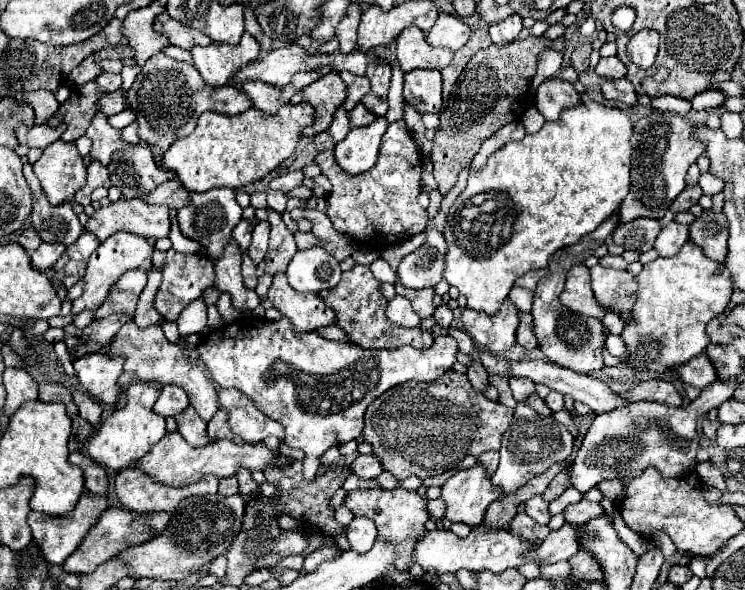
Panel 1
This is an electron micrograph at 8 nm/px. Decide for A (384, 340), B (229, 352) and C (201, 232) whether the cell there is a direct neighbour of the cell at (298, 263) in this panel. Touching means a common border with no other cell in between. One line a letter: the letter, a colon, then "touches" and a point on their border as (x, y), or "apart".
A: touches (334, 286)
B: apart
C: apart

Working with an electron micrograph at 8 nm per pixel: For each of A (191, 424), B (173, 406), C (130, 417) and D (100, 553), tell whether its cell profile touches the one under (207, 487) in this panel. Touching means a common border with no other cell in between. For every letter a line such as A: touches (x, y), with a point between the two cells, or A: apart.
A: apart
B: apart
C: touches (124, 468)
D: touches (146, 512)

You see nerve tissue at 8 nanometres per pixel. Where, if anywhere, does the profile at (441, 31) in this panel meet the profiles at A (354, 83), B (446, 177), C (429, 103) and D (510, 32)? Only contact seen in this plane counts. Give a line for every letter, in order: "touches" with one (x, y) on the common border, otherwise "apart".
A: apart
B: touches (469, 35)
C: apart
D: apart

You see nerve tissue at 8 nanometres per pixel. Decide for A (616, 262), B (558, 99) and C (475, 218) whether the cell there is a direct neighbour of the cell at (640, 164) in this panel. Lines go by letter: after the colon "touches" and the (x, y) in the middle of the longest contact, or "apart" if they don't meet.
A: apart
B: apart
C: touches (630, 167)

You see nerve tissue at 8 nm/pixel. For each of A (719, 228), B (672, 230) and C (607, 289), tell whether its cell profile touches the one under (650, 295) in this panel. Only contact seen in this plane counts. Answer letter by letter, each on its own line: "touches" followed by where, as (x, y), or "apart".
A: touches (705, 253)
B: touches (675, 253)
C: touches (635, 292)

